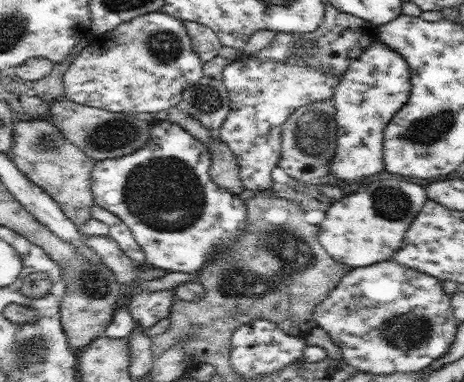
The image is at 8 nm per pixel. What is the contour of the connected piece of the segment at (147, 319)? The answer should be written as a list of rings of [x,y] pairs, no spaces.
[[[139,289],[132,294],[127,306],[138,326],[148,329],[170,315],[174,299],[175,294],[172,290]]]

